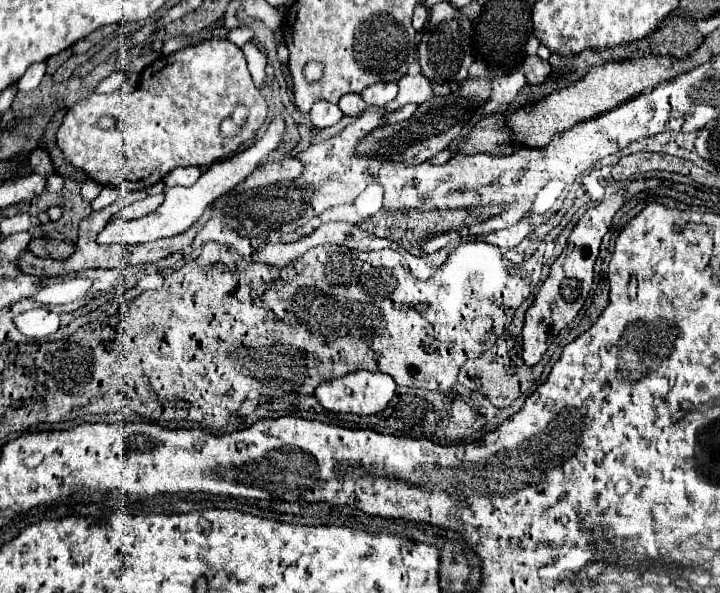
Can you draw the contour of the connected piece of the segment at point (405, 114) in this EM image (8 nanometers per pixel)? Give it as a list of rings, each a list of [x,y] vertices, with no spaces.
[[[408,104],[404,108],[386,115],[382,120],[382,126],[400,123],[401,121],[411,118],[417,110],[416,104]]]

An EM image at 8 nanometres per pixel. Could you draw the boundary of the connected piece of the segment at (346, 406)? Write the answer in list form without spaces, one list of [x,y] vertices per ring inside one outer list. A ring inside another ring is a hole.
[[[356,370],[356,372],[350,372],[346,376],[340,376],[340,378],[334,378],[334,380],[320,384],[316,388],[314,396],[326,410],[368,416],[368,414],[376,414],[376,412],[384,410],[392,398],[394,390],[396,390],[396,384],[388,374],[374,374],[368,370]]]

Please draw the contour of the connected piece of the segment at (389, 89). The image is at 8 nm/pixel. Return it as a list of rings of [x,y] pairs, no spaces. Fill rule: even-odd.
[[[378,82],[372,84],[368,88],[362,90],[362,98],[366,104],[374,104],[374,106],[386,106],[390,100],[394,100],[398,94],[398,86],[396,82]]]

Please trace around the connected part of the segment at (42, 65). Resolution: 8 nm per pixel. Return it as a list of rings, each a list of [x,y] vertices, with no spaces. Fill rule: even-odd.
[[[46,60],[32,64],[32,68],[28,68],[26,74],[18,80],[18,90],[26,90],[26,92],[34,90],[42,82],[44,74],[46,74]]]

